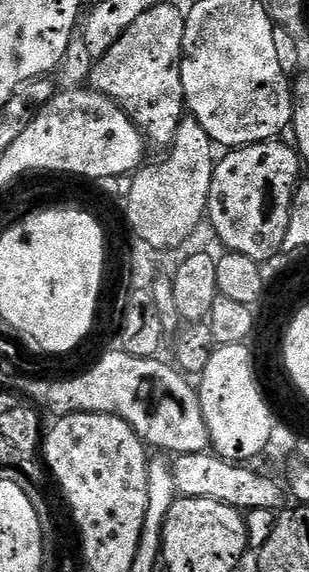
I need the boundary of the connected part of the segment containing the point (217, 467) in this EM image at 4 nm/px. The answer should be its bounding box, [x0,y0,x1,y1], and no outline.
[172,451,286,513]

